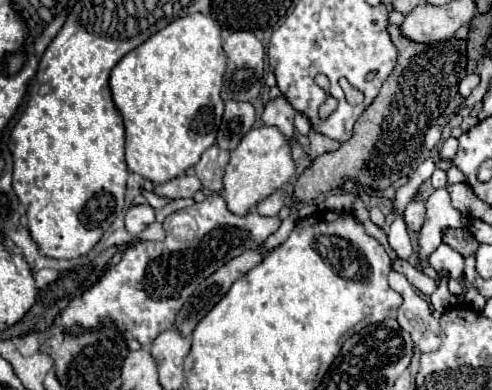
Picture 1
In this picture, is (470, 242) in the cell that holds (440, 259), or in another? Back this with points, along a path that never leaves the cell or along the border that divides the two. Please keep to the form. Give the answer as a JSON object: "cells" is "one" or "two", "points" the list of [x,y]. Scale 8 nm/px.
{"cells":"two","points":[[443,242],[450,245],[450,247],[453,247],[456,251],[458,251],[458,253],[460,253],[460,255],[463,255],[464,258]]}

